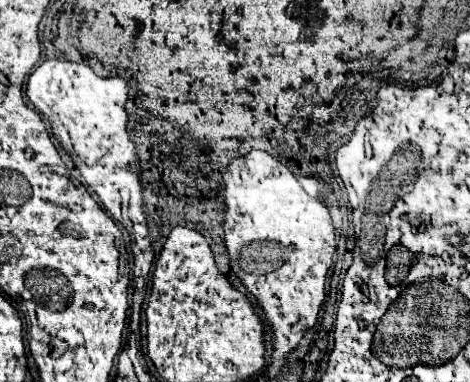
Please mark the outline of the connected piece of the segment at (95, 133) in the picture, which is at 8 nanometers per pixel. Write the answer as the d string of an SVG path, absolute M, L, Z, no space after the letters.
M46 59L42 65L30 75L26 87L28 99L36 105L36 109L48 117L54 137L60 141L64 151L72 157L74 165L78 165L84 181L96 191L106 211L110 211L113 219L127 230L131 238L131 252L134 259L134 275L148 275L154 263L155 254L146 244L148 226L144 205L142 205L142 187L140 187L140 165L136 157L136 149L126 133L126 95L128 87L126 81L120 77L102 79L98 77L86 63L74 61L60 61L60 59Z

